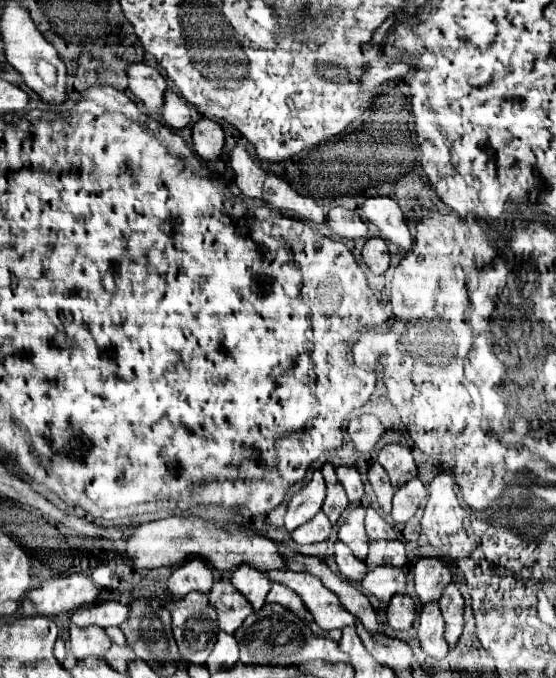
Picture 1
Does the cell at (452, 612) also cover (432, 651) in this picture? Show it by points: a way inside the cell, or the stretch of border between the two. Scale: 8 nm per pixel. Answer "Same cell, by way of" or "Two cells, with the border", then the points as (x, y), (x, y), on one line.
Two cells, with the border (438, 602), (445, 622), (444, 638), (447, 642), (448, 648), (450, 649)

